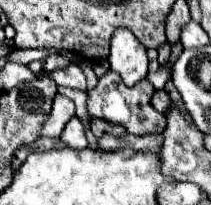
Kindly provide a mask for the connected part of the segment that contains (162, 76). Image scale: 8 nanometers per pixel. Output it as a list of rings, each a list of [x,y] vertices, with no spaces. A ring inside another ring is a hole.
[[[160,67],[156,73],[148,73],[146,79],[154,85],[154,89],[164,89],[164,83],[170,79],[170,71],[166,67]]]

